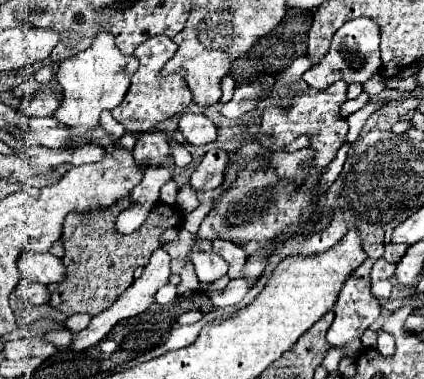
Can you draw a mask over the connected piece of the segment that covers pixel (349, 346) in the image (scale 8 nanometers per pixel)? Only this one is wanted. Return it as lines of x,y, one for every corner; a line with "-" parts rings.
349,277
333,307
335,321
327,331
327,343
343,351
343,357
355,357
363,345
361,335
379,317
381,307
371,295
369,285
361,285

